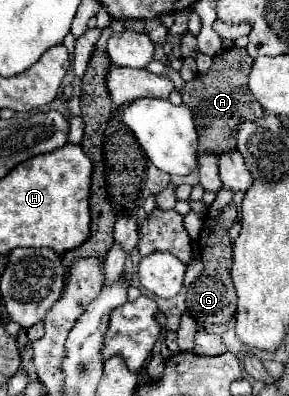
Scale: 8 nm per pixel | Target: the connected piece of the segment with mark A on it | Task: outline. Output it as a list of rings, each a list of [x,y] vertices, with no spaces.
[[[227,47],[219,53],[221,57],[213,57],[213,63],[207,73],[197,75],[193,81],[185,83],[179,91],[183,103],[193,111],[197,135],[199,135],[199,153],[215,153],[221,155],[225,151],[235,149],[235,127],[241,119],[259,119],[263,117],[263,109],[259,109],[257,101],[251,97],[247,89],[247,73],[251,71],[253,59],[245,49]]]

